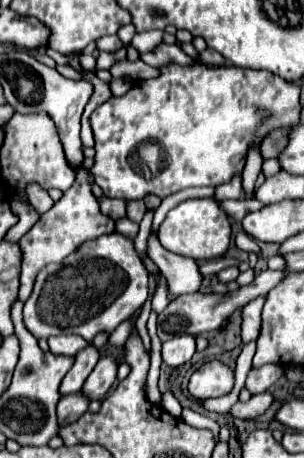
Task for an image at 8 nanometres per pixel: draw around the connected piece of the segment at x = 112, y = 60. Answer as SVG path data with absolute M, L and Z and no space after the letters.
M126 47L120 48L120 50L114 50L114 52L100 52L98 58L96 58L96 68L90 70L90 72L98 72L98 70L110 70L116 62L124 60L126 58Z

